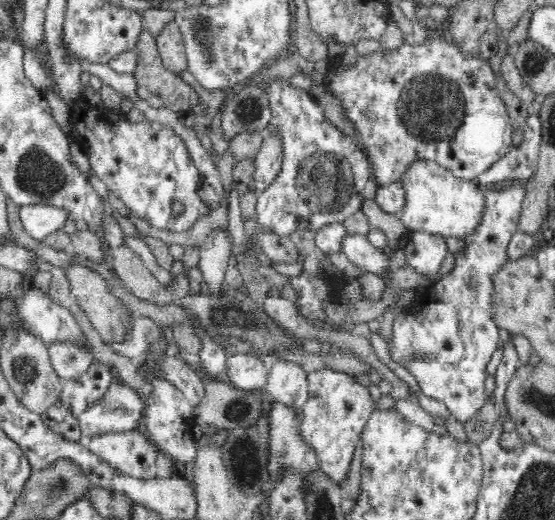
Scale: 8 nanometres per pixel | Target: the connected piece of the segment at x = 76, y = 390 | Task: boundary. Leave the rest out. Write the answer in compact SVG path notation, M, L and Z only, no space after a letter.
M96 360L81 377L65 380L60 395L51 403L51 408L46 408L41 412L40 417L53 434L67 442L79 444L82 436L79 415L107 392L112 378L111 367L107 363Z

